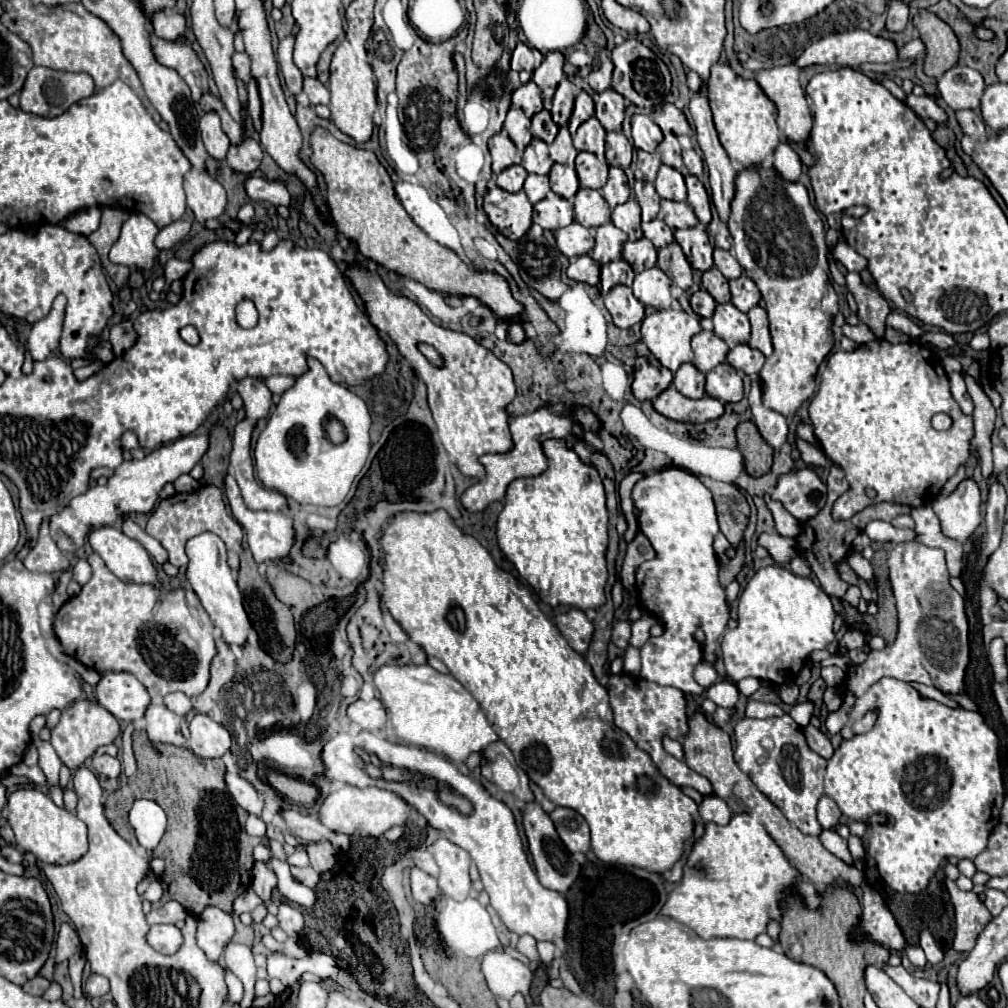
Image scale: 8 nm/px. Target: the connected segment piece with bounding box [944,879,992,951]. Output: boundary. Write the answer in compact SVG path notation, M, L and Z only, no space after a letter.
M944 879L944 885L950 893L952 905L956 909L956 937L954 949L956 951L972 951L978 933L990 923L992 915L984 907L972 891L960 891L952 879Z

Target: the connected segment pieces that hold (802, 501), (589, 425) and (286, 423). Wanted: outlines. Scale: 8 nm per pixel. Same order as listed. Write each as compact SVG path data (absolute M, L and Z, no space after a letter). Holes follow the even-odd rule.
M806 467L800 471L792 471L780 475L778 485L772 489L770 497L780 501L796 521L806 523L810 517L816 517L820 509L826 505L826 485L814 473L814 469Z
M546 407L534 411L534 413L528 413L528 415L520 415L520 417L514 417L510 421L510 433L512 433L512 443L514 447L506 453L492 453L492 455L482 455L478 461L484 465L486 469L486 477L482 481L476 481L474 485L470 485L462 497L460 497L460 503L464 505L466 511L470 513L478 513L478 511L484 511L490 503L494 501L502 501L504 499L504 493L506 493L506 487L510 481L518 479L518 477L536 477L540 475L548 463L546 463L546 457L542 453L542 441L544 439L566 439L568 441L568 447L572 447L574 443L574 429L572 429L572 423L578 423L582 425L584 423L584 429L598 429L598 419L590 413L590 409L574 409L574 413L550 413Z
M306 357L306 361L308 371L296 377L296 383L282 393L266 427L258 435L254 447L256 471L266 487L302 505L332 507L344 501L366 463L370 451L370 413L358 395L328 377L320 361L314 357ZM326 417L336 417L344 425L344 443L334 445L324 435L322 421Z

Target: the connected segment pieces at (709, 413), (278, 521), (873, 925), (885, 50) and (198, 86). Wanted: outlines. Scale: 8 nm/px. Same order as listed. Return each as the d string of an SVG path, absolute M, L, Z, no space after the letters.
M674 385L662 391L652 401L652 405L658 413L662 413L668 419L674 419L680 423L694 423L694 425L718 419L724 413L724 405L718 399L712 399L708 395L700 399L688 399L682 393L678 393Z
M226 475L224 479L224 487L226 487L226 497L228 497L228 503L230 503L230 509L232 509L232 515L234 519L242 525L242 529L246 531L246 537L248 537L248 547L256 559L256 563L262 563L262 561L270 561L270 559L276 559L276 557L282 557L284 561L290 561L288 559L288 551L292 547L292 517L284 511L254 511L254 509L248 509L242 501L242 495L240 495L240 489L234 481L232 475Z
M872 887L864 889L860 921L862 927L854 931L854 939L858 939L860 933L868 933L876 943L886 945L888 949L896 949L896 951L904 949L904 937L894 915L886 907L882 895Z
M854 29L854 31L844 31L844 33L832 33L822 37L820 41L808 45L804 49L804 53L798 57L798 61L794 61L800 69L812 67L812 65L820 65L820 67L858 67L862 63L890 63L896 61L896 45L890 39L884 37L876 37L868 31L862 29Z
M152 35L152 49L156 53L156 59L162 65L170 65L178 71L190 87L192 101L198 103L202 93L208 91L208 77L206 77L204 65L198 61L186 37L180 37L176 41L162 41Z

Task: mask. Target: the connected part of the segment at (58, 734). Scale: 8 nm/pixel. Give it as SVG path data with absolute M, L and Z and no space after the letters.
M80 699L80 701L74 701L70 707L66 707L62 711L62 717L60 717L58 725L50 731L50 735L52 735L50 743L56 749L56 753L62 759L62 763L70 771L74 771L74 769L82 767L84 761L88 757L92 757L98 747L112 743L116 739L118 731L120 731L120 727L118 727L118 721L116 721L114 715L110 715L100 705L94 705L94 703L88 703L86 699Z

